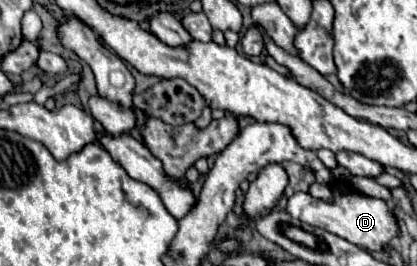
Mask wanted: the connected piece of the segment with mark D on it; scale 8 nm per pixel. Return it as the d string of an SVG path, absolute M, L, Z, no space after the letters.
M296 192L288 198L286 212L292 218L298 218L302 222L308 222L310 226L332 232L356 246L366 248L366 250L380 250L398 234L398 226L396 226L392 208L384 200L370 198L370 196L358 196L358 194L348 194L348 196L334 194L334 200L336 200L334 204L328 204L306 192Z

